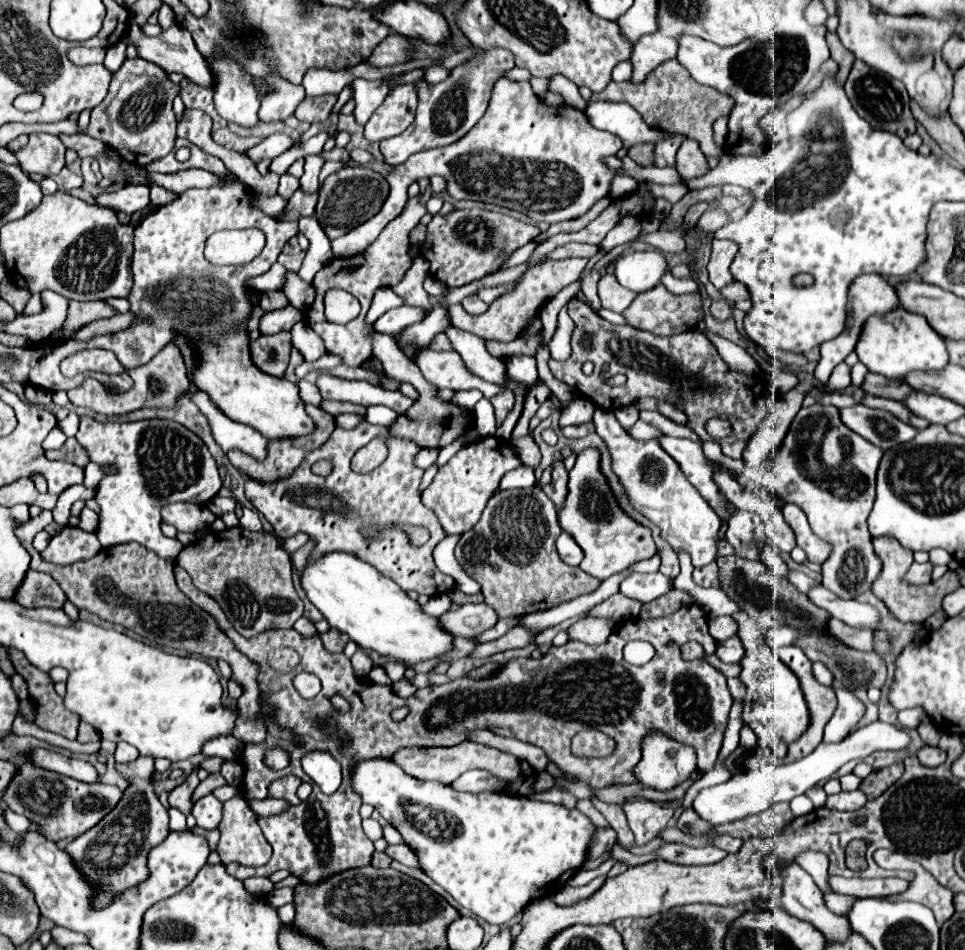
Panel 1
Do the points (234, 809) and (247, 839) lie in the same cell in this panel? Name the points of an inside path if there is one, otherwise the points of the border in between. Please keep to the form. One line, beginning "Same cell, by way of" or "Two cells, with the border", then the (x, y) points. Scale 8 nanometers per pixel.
Same cell, by way of (248, 838)

